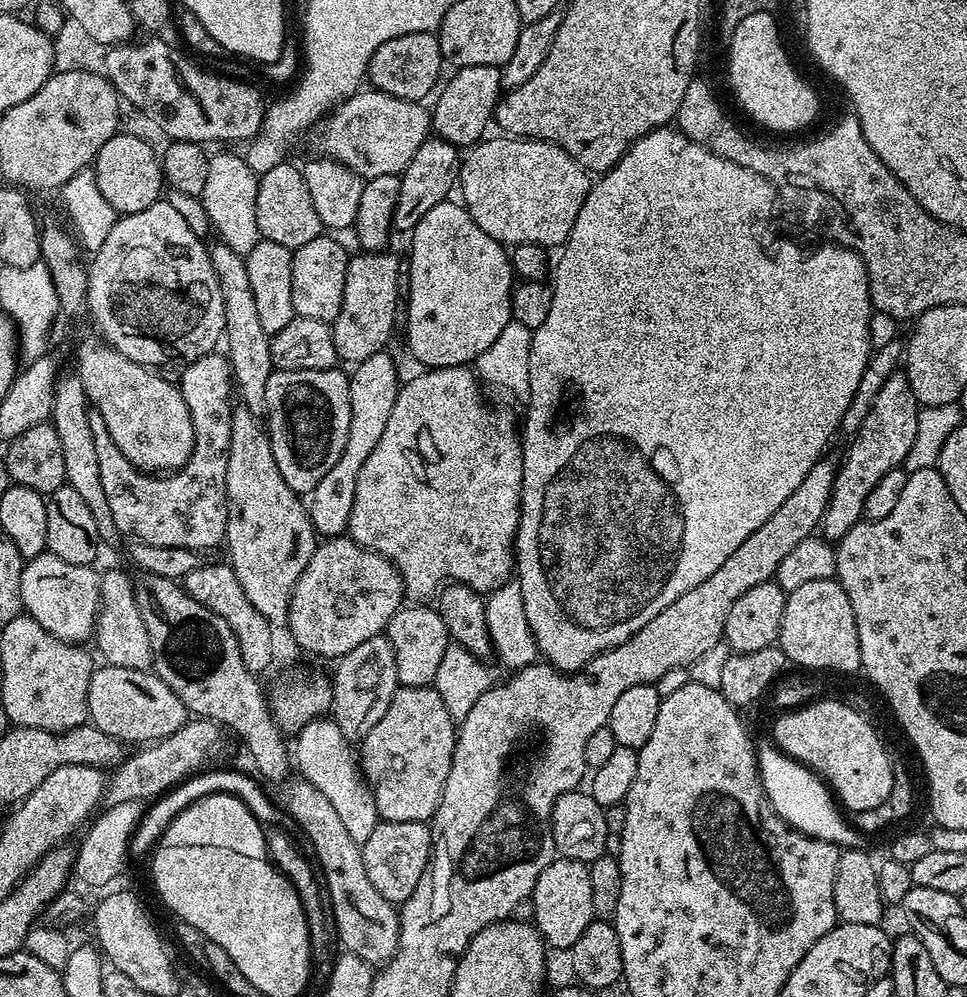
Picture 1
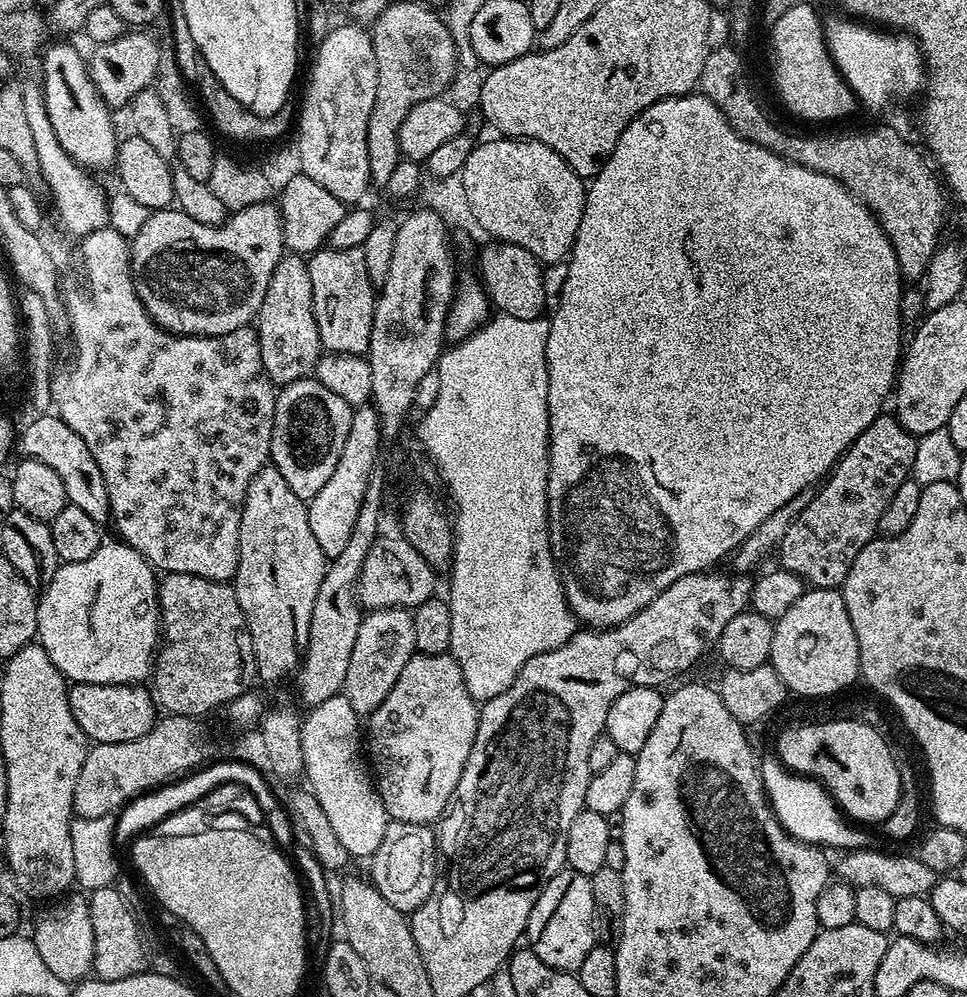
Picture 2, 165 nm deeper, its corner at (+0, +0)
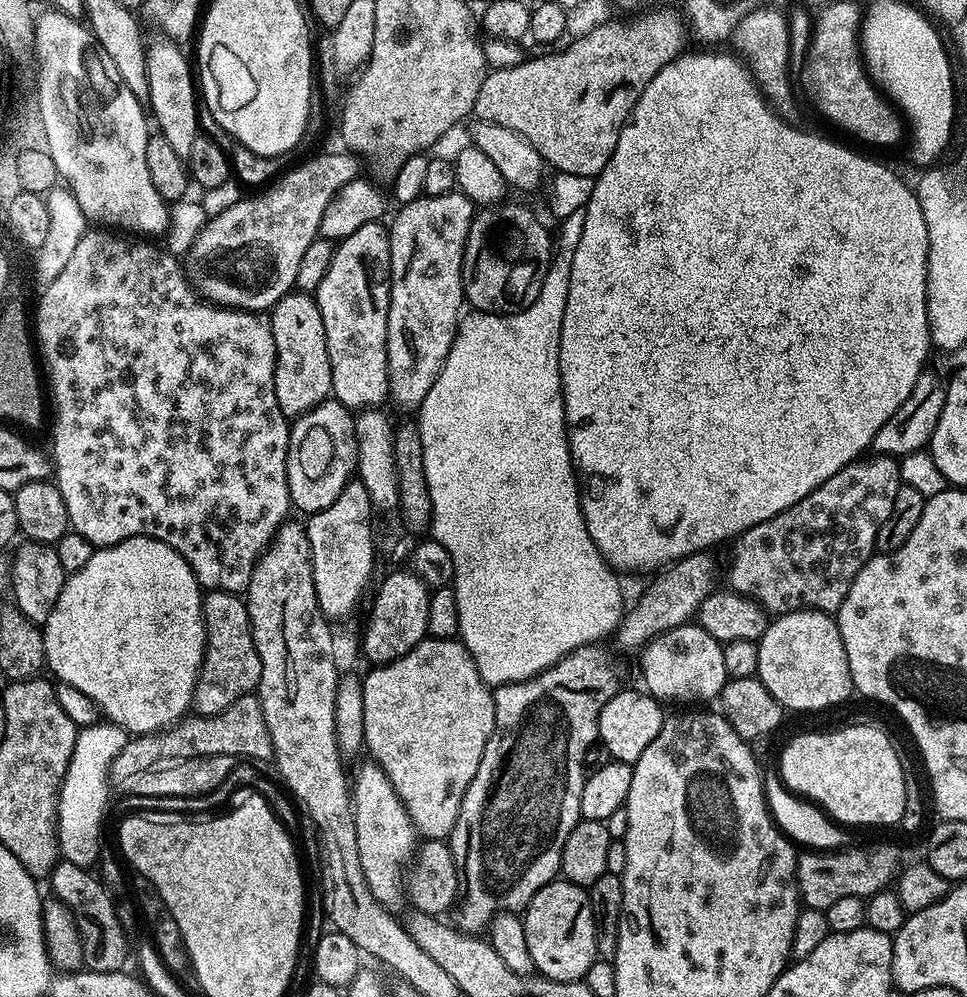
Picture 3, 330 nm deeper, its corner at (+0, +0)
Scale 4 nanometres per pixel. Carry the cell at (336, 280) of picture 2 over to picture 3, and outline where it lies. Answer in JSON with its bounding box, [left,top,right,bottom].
[314,222,392,410]

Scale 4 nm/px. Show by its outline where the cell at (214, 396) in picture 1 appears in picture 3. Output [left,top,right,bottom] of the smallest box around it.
[34,230,293,593]

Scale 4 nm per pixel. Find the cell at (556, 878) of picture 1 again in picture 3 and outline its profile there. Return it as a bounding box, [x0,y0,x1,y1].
[522,878,597,981]

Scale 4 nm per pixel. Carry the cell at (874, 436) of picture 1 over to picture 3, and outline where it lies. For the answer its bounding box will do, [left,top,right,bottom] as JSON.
[727,454,901,614]

